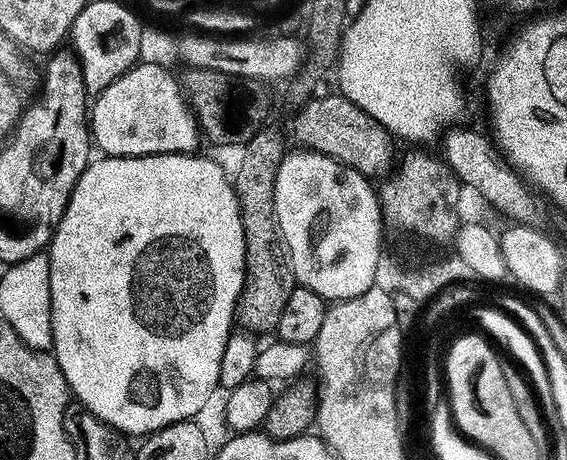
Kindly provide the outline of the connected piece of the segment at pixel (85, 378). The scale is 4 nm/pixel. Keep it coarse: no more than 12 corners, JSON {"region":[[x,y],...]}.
{"region":[[104,156],[46,252],[71,395],[136,438],[220,384],[211,158]]}

